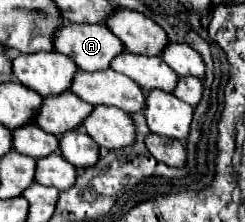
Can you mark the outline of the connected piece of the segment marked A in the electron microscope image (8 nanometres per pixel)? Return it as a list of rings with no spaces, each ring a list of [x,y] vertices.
[[[61,24],[53,32],[53,46],[57,52],[69,56],[77,68],[95,72],[107,70],[113,56],[121,54],[121,40],[105,28],[105,24]]]

